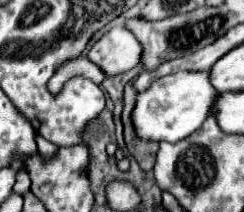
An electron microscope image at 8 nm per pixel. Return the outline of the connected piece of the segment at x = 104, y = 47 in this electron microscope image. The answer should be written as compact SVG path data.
M115 26L93 44L89 60L95 62L107 76L117 76L139 64L141 50L143 48L131 30Z

